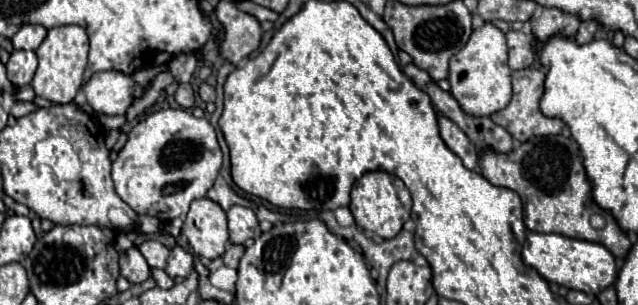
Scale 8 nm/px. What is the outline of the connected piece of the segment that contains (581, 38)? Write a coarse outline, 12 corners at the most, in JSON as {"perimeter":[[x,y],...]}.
{"perimeter":[[596,19],[582,21],[576,43],[592,41],[598,25]]}

